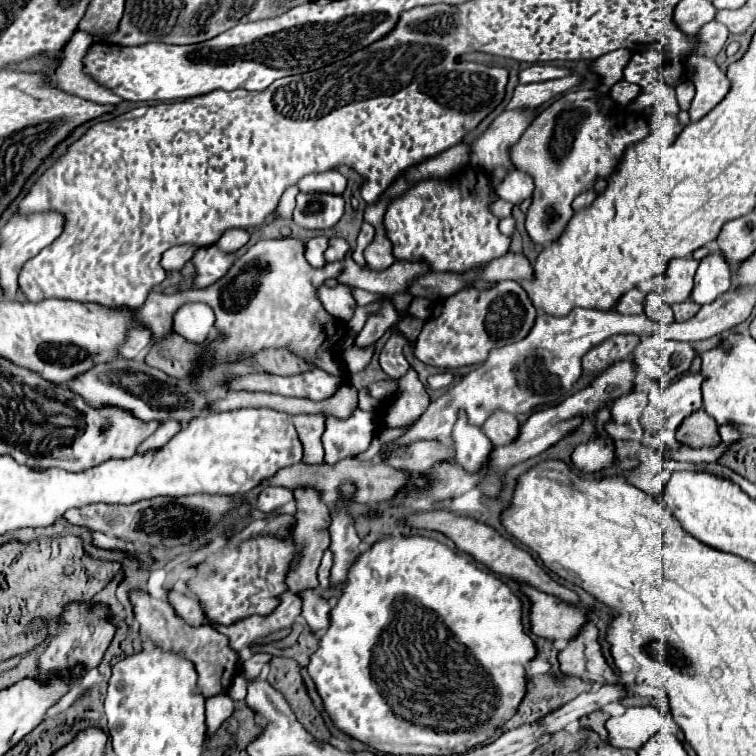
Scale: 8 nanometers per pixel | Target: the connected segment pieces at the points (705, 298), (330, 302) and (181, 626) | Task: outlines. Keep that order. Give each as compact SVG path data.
M713 251L699 261L691 301L705 305L731 289L731 267L721 251Z
M339 283L333 289L323 285L323 287L319 287L319 301L337 319L351 321L351 315L355 313L355 307L357 307L353 291L355 291L355 287L347 287L345 283Z
M133 589L129 591L129 601L135 611L135 619L139 621L141 631L163 651L179 651L183 653L189 661L195 663L195 669L199 673L199 689L205 697L217 695L217 693L227 693L233 675L239 671L239 655L229 647L229 639L221 633L217 633L211 627L189 627L183 617L175 615L175 609L171 603L165 599L157 599L149 595L147 591Z

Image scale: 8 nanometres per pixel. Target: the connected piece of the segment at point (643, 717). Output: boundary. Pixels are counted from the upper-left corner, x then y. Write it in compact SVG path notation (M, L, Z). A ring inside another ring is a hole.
M629 707L623 715L607 721L609 743L613 747L639 749L661 729L661 715L655 707Z

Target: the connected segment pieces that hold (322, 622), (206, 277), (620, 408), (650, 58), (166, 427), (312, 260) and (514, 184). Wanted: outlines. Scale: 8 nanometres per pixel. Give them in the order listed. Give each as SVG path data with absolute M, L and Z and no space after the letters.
M317 589L303 591L303 595L299 595L299 597L303 599L303 615L305 615L307 625L311 627L311 631L315 631L315 633L325 631L329 627L331 603L323 595L319 595Z
M215 245L211 247L201 247L199 251L195 251L191 263L195 265L195 279L193 285L195 287L207 287L211 283L215 283L217 279L221 279L227 269L233 265L236 259L235 254L221 253Z
M627 393L619 399L615 399L613 407L611 407L611 419L615 423L629 423L633 419L639 419L641 411L647 405L647 395L645 393Z
M657 51L633 53L633 57L629 59L629 63L623 71L625 81L635 83L639 87L647 87L649 83L655 81L655 73L661 65L663 65L663 57Z
M173 419L163 421L163 425L147 439L147 443L143 443L143 445L139 447L137 453L145 453L145 451L149 451L149 449L159 449L159 447L163 447L163 445L165 445L173 435L177 435L181 429L183 429L183 425L181 425L179 421L173 421Z
M313 237L305 243L305 259L309 265L313 267L323 267L325 259L323 259L323 251L327 249L327 237Z
M513 171L513 173L509 173L509 175L501 181L501 185L499 185L499 189L497 189L497 195L499 195L501 199L513 203L513 205L519 205L521 201L525 201L525 199L531 197L533 187L535 187L535 185L533 185L533 179L531 179L529 175L521 173L521 171Z

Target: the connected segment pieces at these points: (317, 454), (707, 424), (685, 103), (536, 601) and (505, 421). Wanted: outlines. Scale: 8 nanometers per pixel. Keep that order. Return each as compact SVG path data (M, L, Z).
M297 415L293 417L293 425L299 433L299 439L305 447L305 463L323 463L323 447L321 447L321 433L325 429L325 415Z
M703 409L689 415L677 429L677 439L689 447L713 447L721 443L719 427Z
M685 81L675 87L678 105L681 110L688 111L695 95L695 87L691 81Z
M519 583L521 593L529 597L531 611L529 611L529 623L531 631L537 637L545 637L551 641L557 639L571 639L575 637L575 631L587 621L587 611L567 605L561 599L555 599L549 593L543 593L527 583Z
M495 411L487 417L487 423L483 423L481 429L491 439L493 445L505 445L517 437L519 421L515 419L515 415L507 411Z

